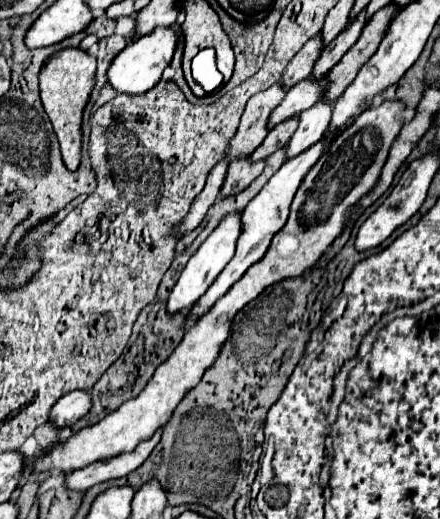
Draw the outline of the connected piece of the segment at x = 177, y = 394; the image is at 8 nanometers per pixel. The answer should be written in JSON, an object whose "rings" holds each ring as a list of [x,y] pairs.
{"rings":[[[382,100],[378,106],[368,108],[364,116],[358,116],[358,120],[332,142],[332,148],[328,148],[320,156],[320,160],[314,164],[308,176],[304,176],[290,206],[290,218],[286,226],[272,238],[272,244],[264,260],[250,266],[248,272],[242,276],[242,280],[236,282],[220,300],[216,300],[214,308],[208,310],[204,316],[200,316],[200,322],[188,328],[188,332],[184,334],[182,342],[176,346],[172,356],[164,364],[160,364],[160,368],[156,368],[152,380],[134,400],[124,402],[116,412],[108,414],[98,424],[80,430],[78,434],[68,438],[68,442],[52,446],[52,450],[46,456],[36,460],[34,468],[36,470],[56,468],[64,472],[70,470],[66,476],[66,486],[70,490],[88,490],[94,484],[122,478],[134,472],[160,442],[162,436],[160,426],[164,426],[170,420],[180,400],[202,380],[206,368],[210,368],[216,362],[220,348],[230,336],[230,324],[234,316],[248,302],[256,300],[268,286],[280,280],[302,276],[330,248],[336,236],[340,236],[346,224],[348,208],[354,206],[378,182],[390,146],[404,124],[404,116],[398,116],[404,108],[406,104],[400,104],[400,100],[394,102]]]}

